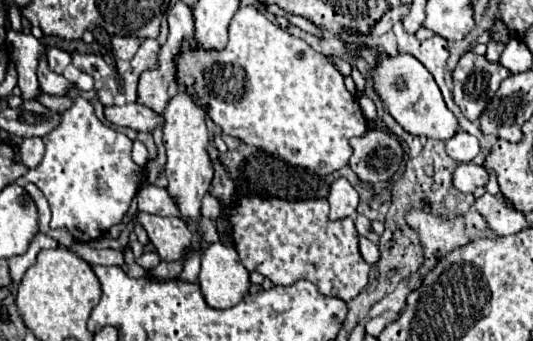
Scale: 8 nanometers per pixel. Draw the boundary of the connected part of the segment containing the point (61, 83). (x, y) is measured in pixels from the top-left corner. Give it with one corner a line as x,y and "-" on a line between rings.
46,56
40,58
38,62
38,82
40,82
40,88
46,92
46,94
54,94
54,96
62,96
68,88
72,88
74,84
68,82
62,74
56,74
48,68
48,60

